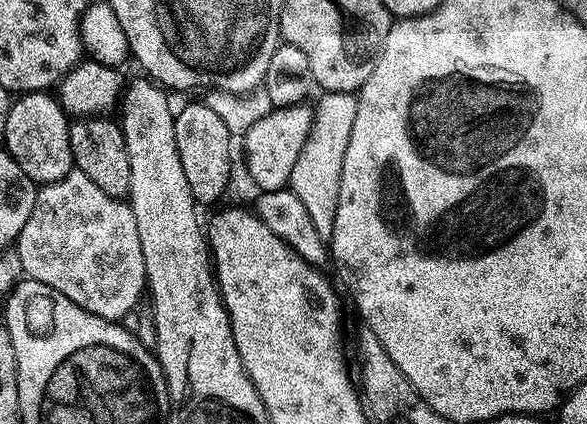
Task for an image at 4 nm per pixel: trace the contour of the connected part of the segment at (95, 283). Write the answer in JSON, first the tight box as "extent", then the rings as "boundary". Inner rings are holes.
{"extent":[16,168,148,322],"boundary":[[[77,168],[70,170],[68,176],[45,183],[39,189],[32,216],[28,216],[28,224],[24,224],[20,232],[16,249],[25,277],[48,284],[48,288],[56,288],[56,292],[68,296],[72,304],[80,304],[84,312],[92,312],[92,316],[100,316],[109,322],[118,322],[126,313],[132,312],[141,298],[143,301],[148,288],[144,252],[140,248],[136,216],[132,216],[129,201],[108,196],[108,192],[88,180],[88,176]]]}

